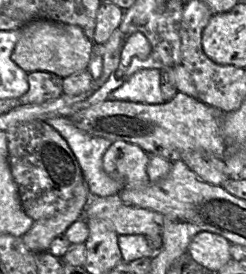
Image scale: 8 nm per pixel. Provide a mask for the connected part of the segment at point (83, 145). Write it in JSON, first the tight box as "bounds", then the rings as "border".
{"bounds":[46,117,124,197],"border":[[[58,117],[46,122],[67,141],[79,162],[90,197],[116,195],[124,188],[123,180],[110,177],[103,169],[103,155],[112,144],[111,140],[86,133],[70,118]]]}

